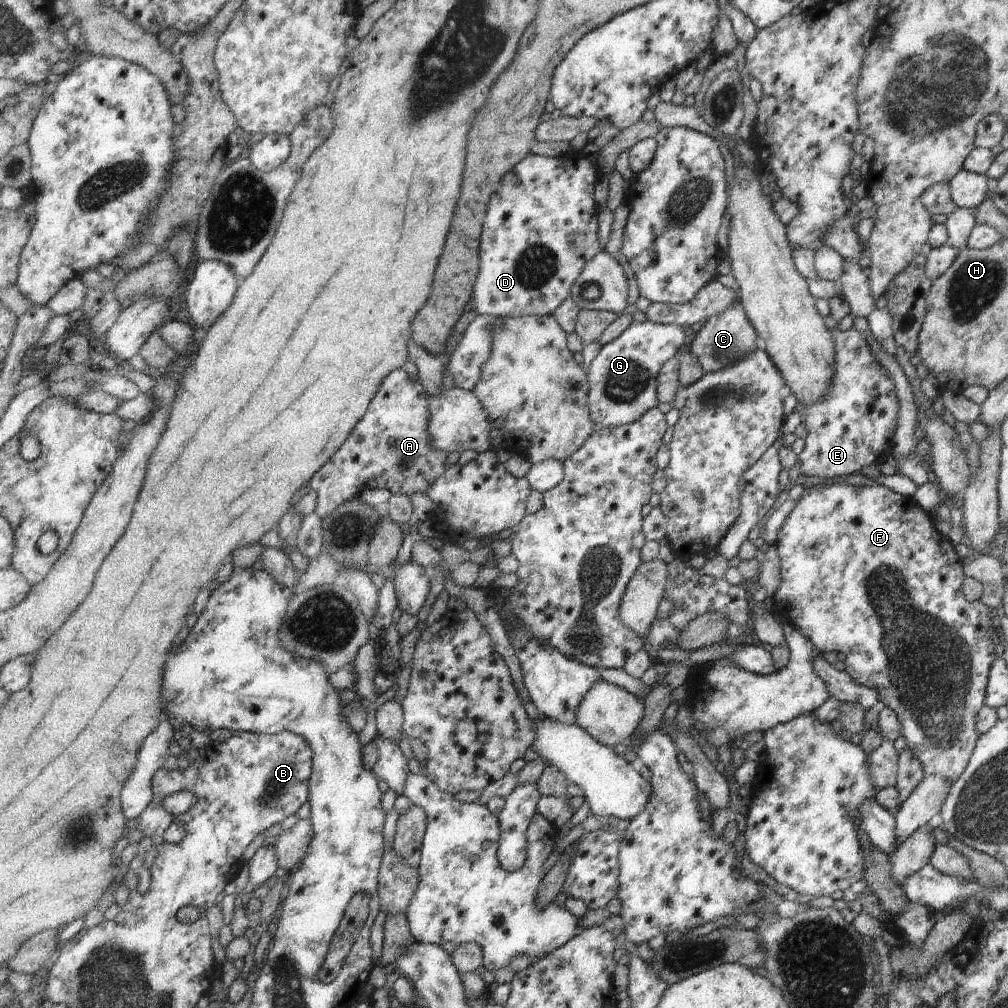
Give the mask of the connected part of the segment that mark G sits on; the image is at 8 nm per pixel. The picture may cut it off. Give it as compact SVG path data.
M646 318L642 323L634 322L633 326L627 328L617 340L603 345L601 354L593 360L587 375L590 381L590 395L587 396L587 404L590 405L591 417L594 418L595 424L605 428L625 426L634 423L653 410L660 401L658 376L667 362L680 355L681 346L687 342L685 338L687 336L685 336L684 327L656 323Z

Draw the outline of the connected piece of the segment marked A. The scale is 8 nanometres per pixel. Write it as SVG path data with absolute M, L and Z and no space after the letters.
M397 369L391 372L383 380L381 390L370 404L370 410L357 424L350 438L333 455L333 458L311 478L310 488L319 494L316 513L325 520L341 504L355 499L365 489L384 488L391 495L405 495L409 498L415 493L427 494L431 490L431 486L435 484L435 480L439 480L450 467L449 464L445 465L449 454L437 450L431 440L430 424L431 406L428 390L419 379L411 380L405 370Z

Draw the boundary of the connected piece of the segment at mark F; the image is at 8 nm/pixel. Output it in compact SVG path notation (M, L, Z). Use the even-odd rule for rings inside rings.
M827 483L827 486L815 485L813 490L801 496L795 507L782 522L773 542L778 556L780 582L772 596L772 607L779 619L792 623L801 636L805 636L813 644L818 654L823 652L839 652L845 659L844 671L855 684L866 686L877 692L881 706L890 708L900 726L900 735L913 758L921 766L923 776L937 774L949 782L955 782L965 766L978 735L975 732L975 714L983 705L984 690L991 662L995 660L993 647L996 642L993 633L994 613L980 601L968 601L961 592L963 577L961 558L955 554L954 546L946 536L935 528L932 517L921 509L913 497L901 495L885 488L883 485L852 486L847 484Z

